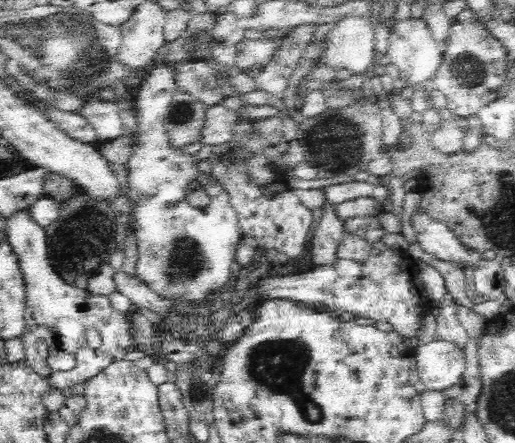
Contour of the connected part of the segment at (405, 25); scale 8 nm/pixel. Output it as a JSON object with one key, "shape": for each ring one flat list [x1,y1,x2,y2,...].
{"shape":[[421,17,397,20,391,27,388,40,389,44,386,50,388,57,386,60,399,68,399,78,407,81,408,87,414,88,414,90,421,89,424,81,435,78,437,68,441,66,444,60,445,46,433,38,431,31]]}

